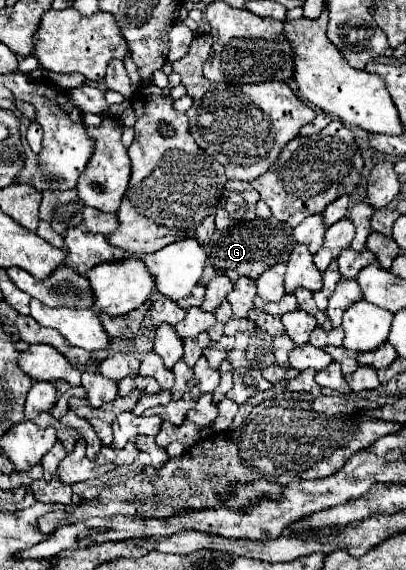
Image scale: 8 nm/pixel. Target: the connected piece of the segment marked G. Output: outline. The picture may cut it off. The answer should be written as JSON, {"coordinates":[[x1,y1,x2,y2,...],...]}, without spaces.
{"coordinates":[[269,218,269,220,247,220,243,224,235,224,227,228,227,230,215,230,213,238,205,244,207,248,207,256,209,256,209,264,215,266,221,274,229,276,231,282,235,282,239,276,251,276,257,278,259,274,263,274,269,266,277,264,277,262,287,262,291,248,297,244,297,240,293,238,293,228,287,224,279,224,279,220]]}

